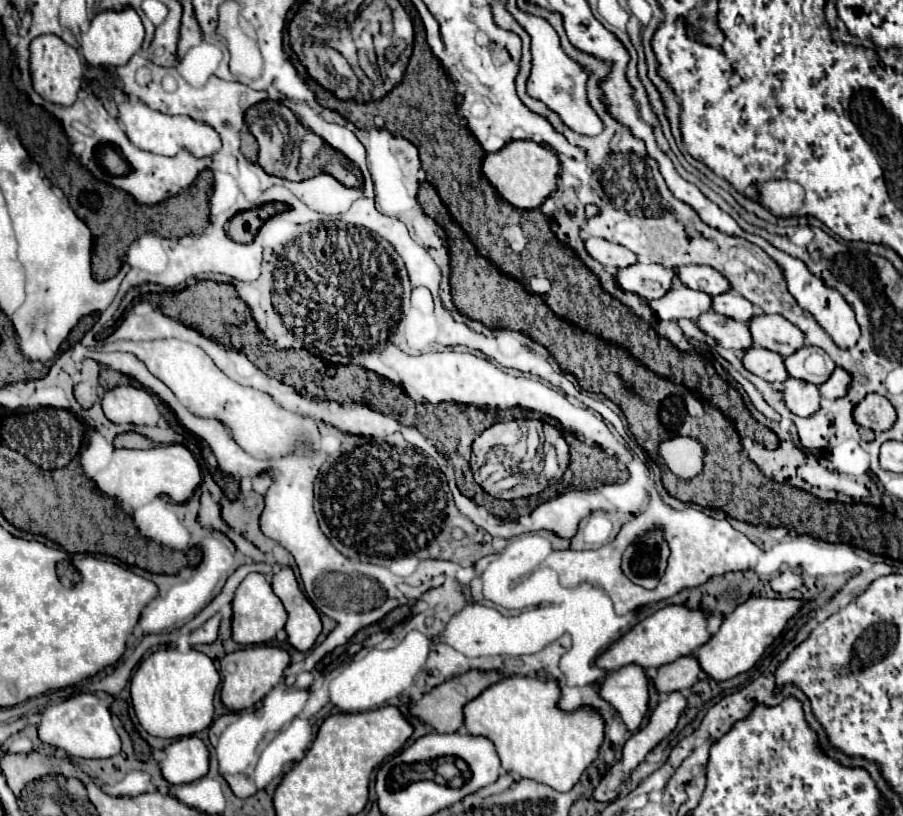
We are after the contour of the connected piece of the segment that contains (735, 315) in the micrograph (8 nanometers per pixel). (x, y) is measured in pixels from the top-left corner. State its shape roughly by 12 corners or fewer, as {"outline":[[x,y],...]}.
{"outline":[[734,290],[712,296],[712,310],[738,322],[754,316]]}

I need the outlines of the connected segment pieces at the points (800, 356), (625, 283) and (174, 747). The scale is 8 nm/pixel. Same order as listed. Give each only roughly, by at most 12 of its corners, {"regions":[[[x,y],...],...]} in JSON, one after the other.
{"regions":[[[802,346],[784,358],[788,376],[826,382],[836,364],[824,350]],[[636,262],[614,278],[620,290],[650,300],[672,288],[676,274]],[[196,736],[164,748],[160,770],[170,784],[208,772],[208,748]]]}

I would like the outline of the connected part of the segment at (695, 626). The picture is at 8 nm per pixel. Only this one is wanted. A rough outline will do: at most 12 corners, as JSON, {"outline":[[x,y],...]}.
{"outline":[[664,606],[596,658],[614,672],[658,668],[710,638],[708,614]]}

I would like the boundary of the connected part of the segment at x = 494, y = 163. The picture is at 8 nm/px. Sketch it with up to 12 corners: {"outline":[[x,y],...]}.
{"outline":[[530,140],[486,154],[482,174],[516,208],[554,190],[558,156]]}

